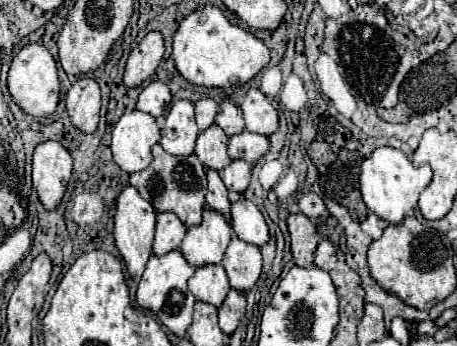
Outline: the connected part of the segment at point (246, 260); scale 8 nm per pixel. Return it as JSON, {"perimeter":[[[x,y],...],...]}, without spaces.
{"perimeter":[[[233,237],[221,265],[229,277],[231,287],[245,293],[257,283],[261,275],[261,251],[257,245]]]}

